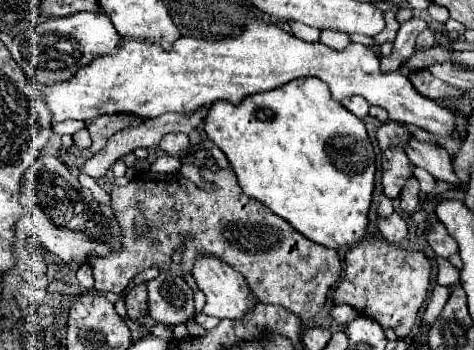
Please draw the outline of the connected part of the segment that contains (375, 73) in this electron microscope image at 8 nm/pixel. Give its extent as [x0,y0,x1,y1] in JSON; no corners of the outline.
[40,22,456,138]

